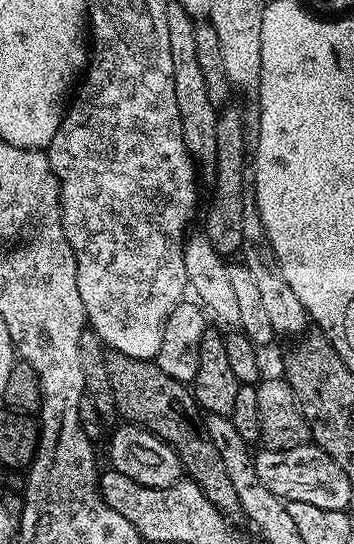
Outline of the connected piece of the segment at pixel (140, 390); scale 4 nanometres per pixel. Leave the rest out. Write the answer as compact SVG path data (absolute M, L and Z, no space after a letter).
M112 353L108 357L108 374L116 413L161 437L178 455L183 472L202 487L216 509L225 515L239 514L238 495L234 495L234 487L230 483L230 475L226 475L218 447L204 429L202 410L196 404L193 390L183 381L170 379L170 375L152 361L139 361L124 353Z

